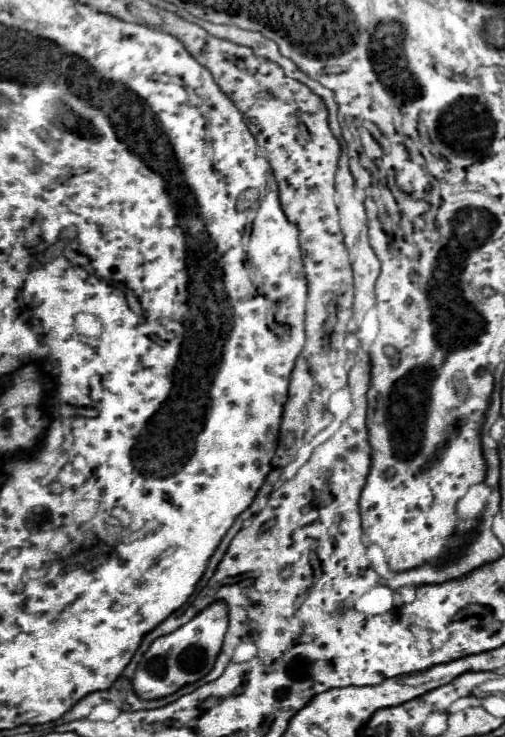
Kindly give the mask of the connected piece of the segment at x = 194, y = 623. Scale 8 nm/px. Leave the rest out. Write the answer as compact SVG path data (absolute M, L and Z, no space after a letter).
M215 601L177 631L155 639L149 651L143 655L141 663L137 665L133 677L135 693L141 699L159 699L175 693L179 687L187 683L195 683L201 677L205 677L213 669L213 663L223 647L227 625L229 625L229 609L223 601Z

